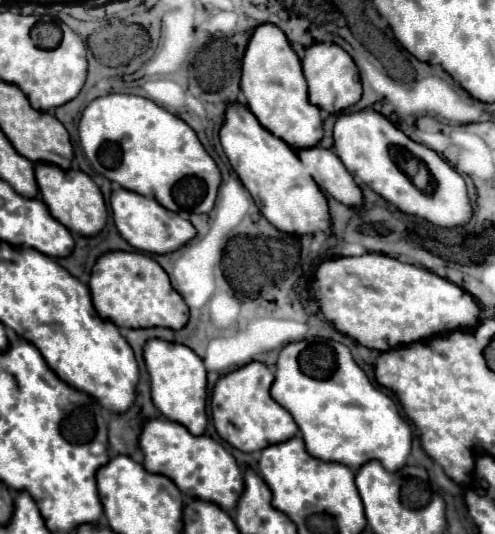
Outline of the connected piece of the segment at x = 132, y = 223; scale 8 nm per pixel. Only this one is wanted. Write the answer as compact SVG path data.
M118 188L110 194L110 208L112 208L114 224L120 236L136 250L142 250L148 254L172 252L196 236L196 228L186 218L162 208L154 198L146 198L124 188Z

